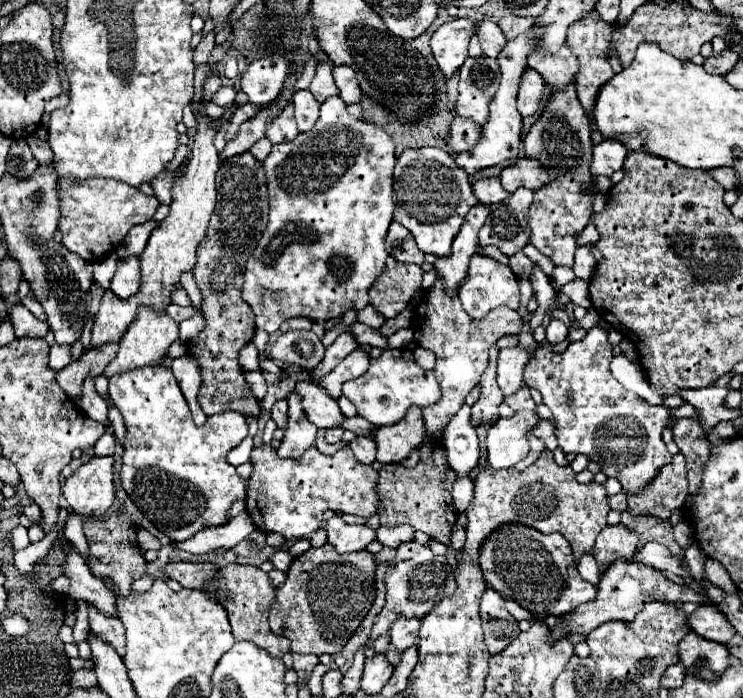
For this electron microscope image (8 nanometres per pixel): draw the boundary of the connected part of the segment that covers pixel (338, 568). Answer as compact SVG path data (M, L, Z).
M330 544L310 548L292 562L286 582L276 590L274 604L268 612L272 632L286 636L290 640L290 652L296 654L320 656L340 652L376 598L374 568L376 558L366 550L338 554Z

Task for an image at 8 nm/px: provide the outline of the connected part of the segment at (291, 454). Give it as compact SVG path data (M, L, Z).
M298 394L288 396L288 426L284 430L284 438L280 448L276 450L280 458L300 458L304 450L314 446L318 428L310 424L306 414L302 414L302 404Z

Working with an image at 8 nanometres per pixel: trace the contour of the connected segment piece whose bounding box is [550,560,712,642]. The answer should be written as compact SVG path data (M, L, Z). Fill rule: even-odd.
M618 560L612 562L602 574L600 574L600 584L598 584L598 594L592 602L586 602L574 612L560 616L560 622L552 628L550 640L558 642L562 638L568 638L572 634L588 636L594 628L598 628L604 622L610 620L634 620L636 614L644 608L648 602L694 602L694 604L712 604L706 596L700 596L698 592L690 590L688 586L674 584L668 580L660 570L654 570L652 566L642 566L640 562L634 560Z

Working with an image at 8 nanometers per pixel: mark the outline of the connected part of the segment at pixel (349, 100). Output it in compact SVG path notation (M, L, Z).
M334 66L332 74L334 74L334 82L340 90L340 98L346 104L358 104L362 98L362 92L358 88L358 80L356 80L354 70L350 70L350 66Z

